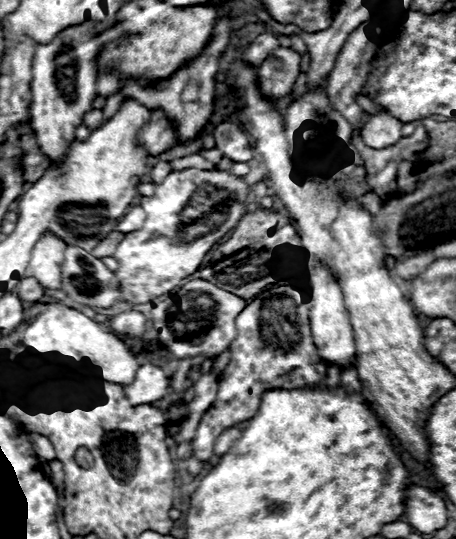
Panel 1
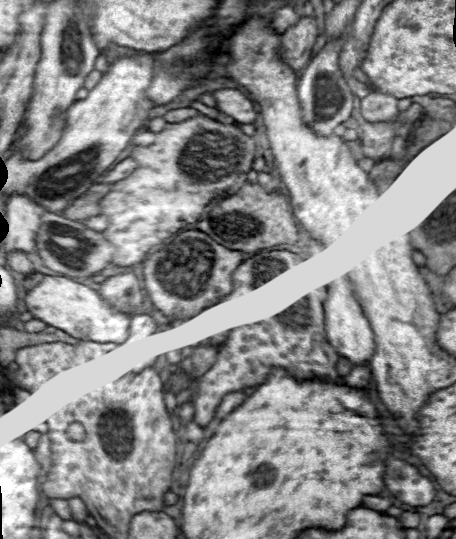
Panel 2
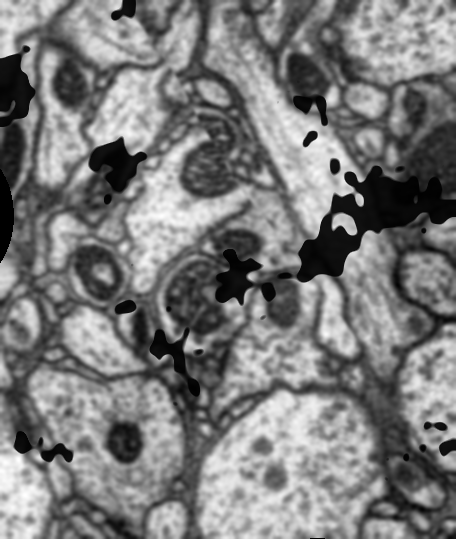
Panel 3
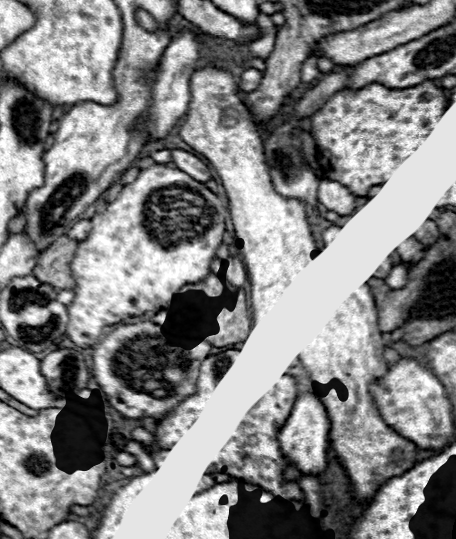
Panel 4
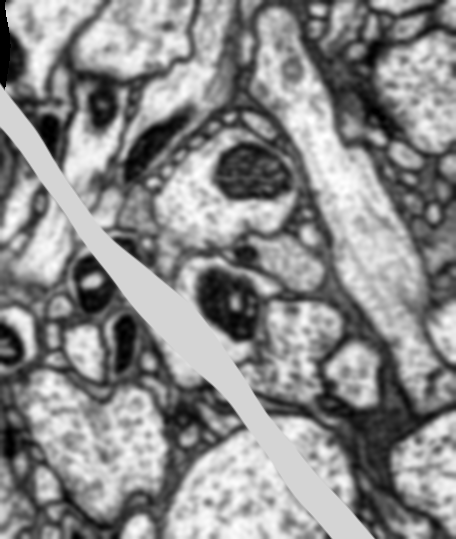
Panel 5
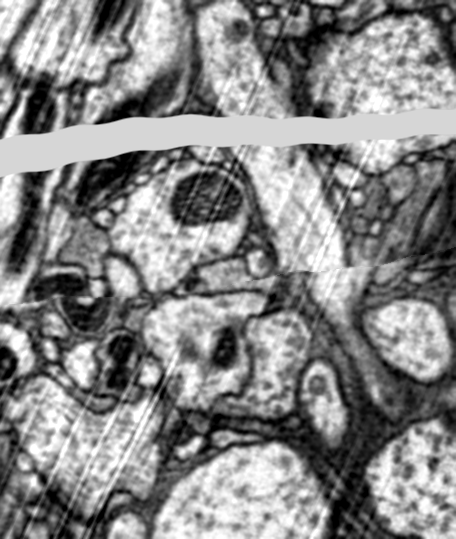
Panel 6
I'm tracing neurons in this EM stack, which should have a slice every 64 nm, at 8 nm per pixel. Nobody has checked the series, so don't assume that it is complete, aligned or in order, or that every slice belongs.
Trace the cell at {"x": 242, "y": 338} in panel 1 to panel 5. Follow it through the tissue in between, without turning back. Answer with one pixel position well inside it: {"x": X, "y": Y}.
{"x": 300, "y": 332}

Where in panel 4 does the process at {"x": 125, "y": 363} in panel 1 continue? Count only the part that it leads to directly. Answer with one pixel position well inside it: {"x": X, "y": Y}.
{"x": 17, "y": 370}

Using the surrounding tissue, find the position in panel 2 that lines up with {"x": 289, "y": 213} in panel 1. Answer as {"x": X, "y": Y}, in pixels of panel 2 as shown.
{"x": 284, "y": 181}

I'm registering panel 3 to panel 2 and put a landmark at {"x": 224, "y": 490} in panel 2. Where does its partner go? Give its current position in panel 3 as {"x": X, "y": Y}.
{"x": 236, "y": 484}

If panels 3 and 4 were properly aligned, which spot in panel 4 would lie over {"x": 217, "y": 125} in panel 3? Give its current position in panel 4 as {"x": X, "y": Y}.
{"x": 192, "y": 198}

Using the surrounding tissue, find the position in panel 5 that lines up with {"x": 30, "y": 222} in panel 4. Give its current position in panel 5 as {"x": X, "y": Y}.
{"x": 111, "y": 182}

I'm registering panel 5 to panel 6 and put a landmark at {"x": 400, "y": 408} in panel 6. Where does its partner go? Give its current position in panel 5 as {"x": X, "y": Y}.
{"x": 439, "y": 397}

